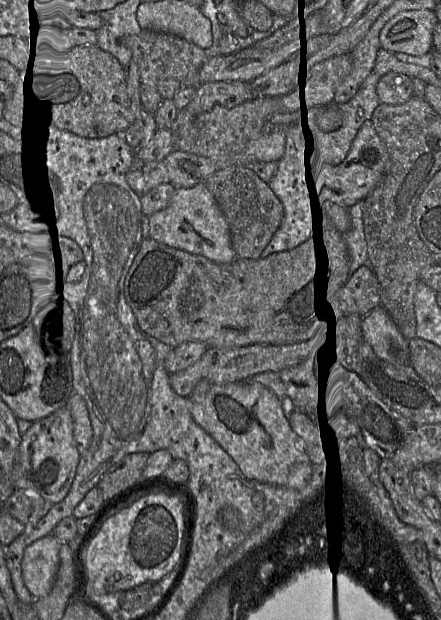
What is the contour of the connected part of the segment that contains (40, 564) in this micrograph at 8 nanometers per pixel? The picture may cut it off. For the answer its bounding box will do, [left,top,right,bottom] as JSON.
[22,535,61,599]

